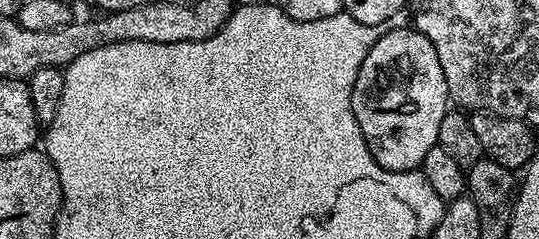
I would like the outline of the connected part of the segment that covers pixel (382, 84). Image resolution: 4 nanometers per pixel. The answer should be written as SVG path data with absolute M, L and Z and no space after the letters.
M412 26L382 31L379 42L371 46L367 58L363 58L357 70L351 94L355 122L359 122L365 147L375 158L375 162L392 172L420 169L423 158L427 158L427 150L438 147L439 122L443 122L450 104L443 66L439 66L439 54L435 54L435 46L427 42L425 35Z

